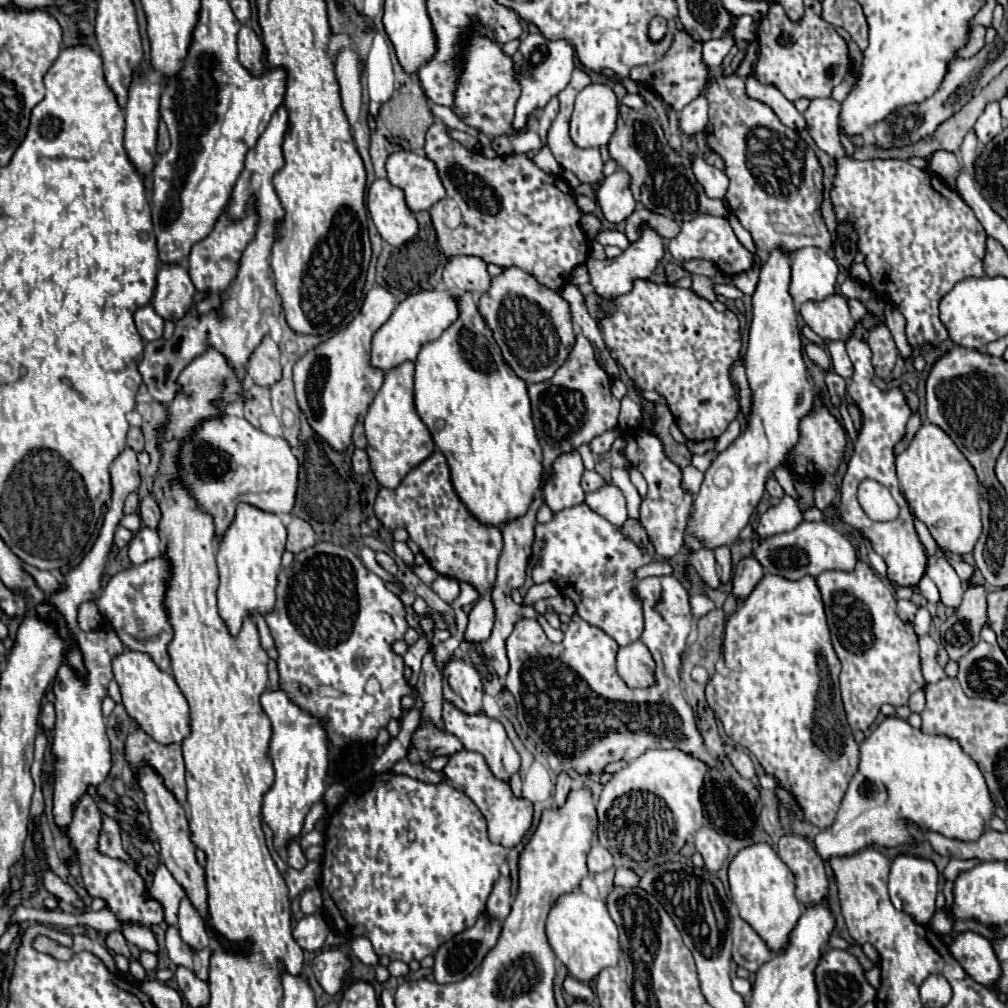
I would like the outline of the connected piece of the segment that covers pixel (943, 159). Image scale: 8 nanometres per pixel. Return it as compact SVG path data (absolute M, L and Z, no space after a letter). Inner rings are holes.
M934 153L934 157L928 163L934 175L938 175L946 185L954 187L954 173L958 173L960 165L952 153Z

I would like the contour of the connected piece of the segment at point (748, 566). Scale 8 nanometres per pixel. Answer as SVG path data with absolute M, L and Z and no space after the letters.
M748 555L744 559L740 559L740 563L736 565L736 573L732 579L734 585L734 595L738 599L746 597L746 593L750 593L750 589L754 589L754 585L764 577L764 567L758 563L758 559L754 555Z

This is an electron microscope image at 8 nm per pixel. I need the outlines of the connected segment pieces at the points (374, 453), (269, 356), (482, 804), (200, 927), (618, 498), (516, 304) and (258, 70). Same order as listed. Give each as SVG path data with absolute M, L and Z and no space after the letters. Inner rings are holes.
M406 361L396 369L392 369L390 373L386 373L384 385L380 387L378 395L374 397L364 417L364 429L368 439L366 453L370 457L370 469L380 487L386 489L396 489L400 481L416 465L420 465L434 449L432 435L416 413L412 389L414 389L414 363Z
M266 337L266 341L262 341L262 345L252 353L248 375L260 387L274 387L282 379L280 349L270 337Z
M454 753L444 767L444 773L448 781L462 793L466 793L474 805L482 811L482 815L488 821L488 835L492 843L498 843L506 849L516 847L530 831L532 827L532 805L526 799L516 799L510 791L510 785L502 785L490 769L486 767L486 761L478 753Z
M188 897L180 901L180 919L178 919L178 931L180 937L192 947L192 949L206 949L210 947L210 935L206 931L206 921L200 915L200 911L192 905Z
M604 485L598 489L598 493L588 493L586 495L586 505L610 521L614 527L622 527L624 521L628 519L628 509L626 509L626 499L622 493L618 493L618 487L614 485Z
M506 267L498 277L492 277L490 289L478 301L478 309L494 331L504 361L528 385L550 379L576 343L568 301L518 267Z
M242 27L238 33L238 61L242 63L244 69L248 69L254 77L262 75L264 71L264 63L262 63L262 55L264 55L264 47L260 37L250 29L250 27Z

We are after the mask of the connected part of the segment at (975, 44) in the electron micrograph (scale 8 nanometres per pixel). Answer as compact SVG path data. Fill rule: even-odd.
M974 27L972 31L970 31L970 37L968 37L968 41L966 41L966 45L962 47L962 49L958 49L956 51L956 57L972 57L974 53L978 53L978 49L982 49L982 45L984 45L984 27Z

